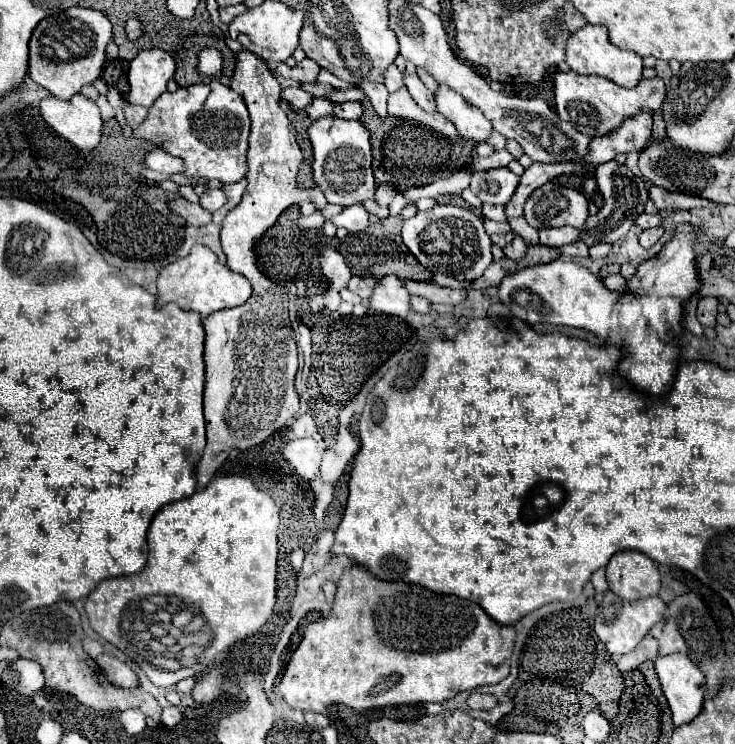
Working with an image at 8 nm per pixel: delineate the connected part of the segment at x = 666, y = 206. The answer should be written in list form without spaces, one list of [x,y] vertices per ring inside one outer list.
[[[659,186],[649,188],[649,198],[653,200],[653,204],[661,212],[665,212],[665,210],[687,210],[687,208],[695,208],[695,206],[713,206],[713,202],[709,202],[709,200],[687,198],[685,194],[669,194],[669,190],[663,190]]]

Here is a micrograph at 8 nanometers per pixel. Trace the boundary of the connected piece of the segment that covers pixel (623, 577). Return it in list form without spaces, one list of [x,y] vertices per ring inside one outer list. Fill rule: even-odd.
[[[637,550],[617,552],[607,564],[607,584],[623,600],[641,600],[655,596],[661,588],[655,562]]]

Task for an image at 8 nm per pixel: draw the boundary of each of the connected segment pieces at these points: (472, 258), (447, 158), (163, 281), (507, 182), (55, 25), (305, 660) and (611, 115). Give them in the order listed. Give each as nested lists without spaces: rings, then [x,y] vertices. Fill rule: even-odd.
[[[437,204],[433,210],[417,212],[413,218],[403,222],[403,244],[419,256],[423,242],[427,242],[427,270],[453,276],[457,280],[475,280],[491,264],[491,238],[483,228],[479,216],[467,208],[451,204]],[[461,220],[461,222],[459,222]]]
[[[365,104],[363,114],[361,114],[361,122],[371,134],[375,182],[389,184],[397,192],[403,192],[413,186],[425,186],[429,182],[435,182],[437,178],[453,174],[471,162],[471,150],[473,150],[471,140],[459,138],[455,139],[455,144],[449,144],[445,138],[439,137],[437,132],[430,132],[423,124],[418,125],[417,120],[404,122],[400,117],[379,118],[375,114],[375,110],[371,110],[371,104]],[[467,154],[469,154],[469,160],[457,158],[457,156],[467,156]]]
[[[193,246],[191,254],[185,258],[177,258],[175,262],[167,264],[163,272],[157,278],[157,304],[159,308],[167,306],[169,302],[175,302],[181,310],[195,310],[201,316],[209,316],[217,310],[235,308],[249,300],[251,296],[251,284],[245,276],[233,272],[225,264],[219,262],[219,258],[207,248],[207,246]]]
[[[493,168],[485,172],[473,172],[471,190],[487,204],[507,204],[519,186],[519,176],[509,168]]]
[[[67,8],[51,14],[35,26],[29,40],[29,68],[27,76],[49,90],[53,96],[67,100],[81,90],[81,86],[97,80],[105,66],[105,46],[111,40],[111,22],[97,10]]]
[[[353,564],[343,570],[337,582],[331,614],[321,618],[321,624],[307,624],[303,640],[279,682],[279,692],[291,708],[301,712],[323,712],[327,706],[339,704],[341,696],[345,698],[341,700],[345,706],[357,710],[443,702],[463,690],[497,684],[505,679],[510,666],[503,664],[503,658],[505,662],[511,658],[513,644],[515,628],[501,626],[475,602],[437,594],[419,584],[379,580],[367,568]]]
[[[559,70],[553,74],[553,92],[555,92],[559,118],[571,122],[579,132],[593,138],[593,136],[609,134],[617,126],[621,126],[625,118],[635,116],[635,112],[639,112],[641,108],[649,108],[653,112],[661,108],[665,98],[665,84],[661,78],[651,78],[651,80],[641,78],[635,88],[627,90],[601,76],[583,76],[573,70]]]

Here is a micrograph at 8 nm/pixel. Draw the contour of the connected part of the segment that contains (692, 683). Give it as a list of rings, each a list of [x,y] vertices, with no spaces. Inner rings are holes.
[[[683,654],[659,656],[655,670],[673,712],[675,726],[691,722],[701,712],[705,700],[705,676],[701,670]]]

